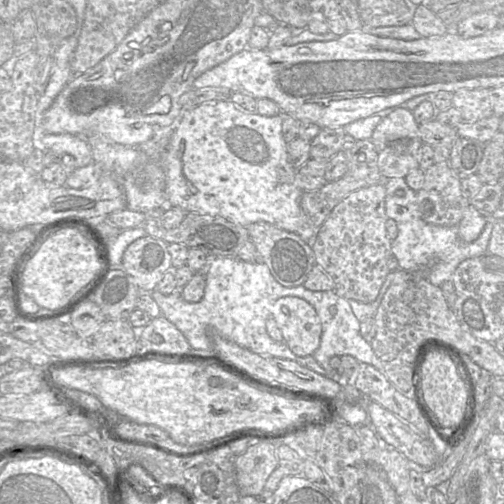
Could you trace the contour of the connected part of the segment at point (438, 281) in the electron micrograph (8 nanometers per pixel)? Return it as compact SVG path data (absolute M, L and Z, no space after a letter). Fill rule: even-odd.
M390 178L385 179L382 182L384 182L386 187L386 215L388 218L395 220L398 226L398 235L394 240L392 240L391 250L392 254L398 260L400 269L409 272L426 273L426 278L432 284L440 287L445 281L452 280L453 273L462 261L472 257L482 257L487 253L493 222L499 221L488 220L479 237L475 241L467 243L461 240L458 236L458 226L439 226L429 224L421 218L417 206L417 192L408 186L405 178ZM397 190L403 190L404 195L397 196Z

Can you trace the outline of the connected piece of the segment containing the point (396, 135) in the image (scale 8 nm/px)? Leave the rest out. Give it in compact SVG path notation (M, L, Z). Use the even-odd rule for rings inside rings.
M400 106L383 117L373 131L371 142L378 152L389 143L398 139L419 137L419 124L416 122L413 110Z

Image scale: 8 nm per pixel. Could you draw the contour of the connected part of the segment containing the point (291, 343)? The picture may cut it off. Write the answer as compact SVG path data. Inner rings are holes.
M296 296L279 298L271 317L282 332L283 341L298 356L313 355L321 342L322 326L315 308Z

